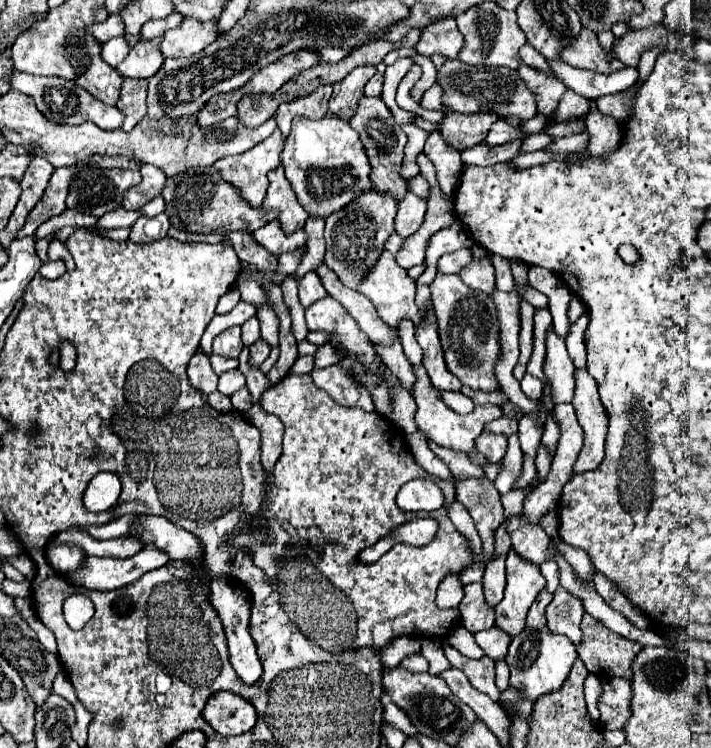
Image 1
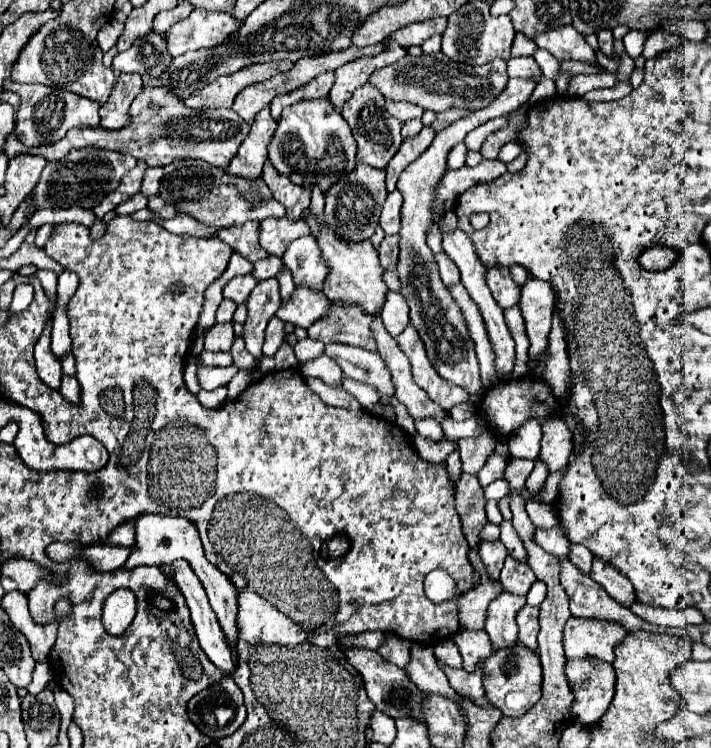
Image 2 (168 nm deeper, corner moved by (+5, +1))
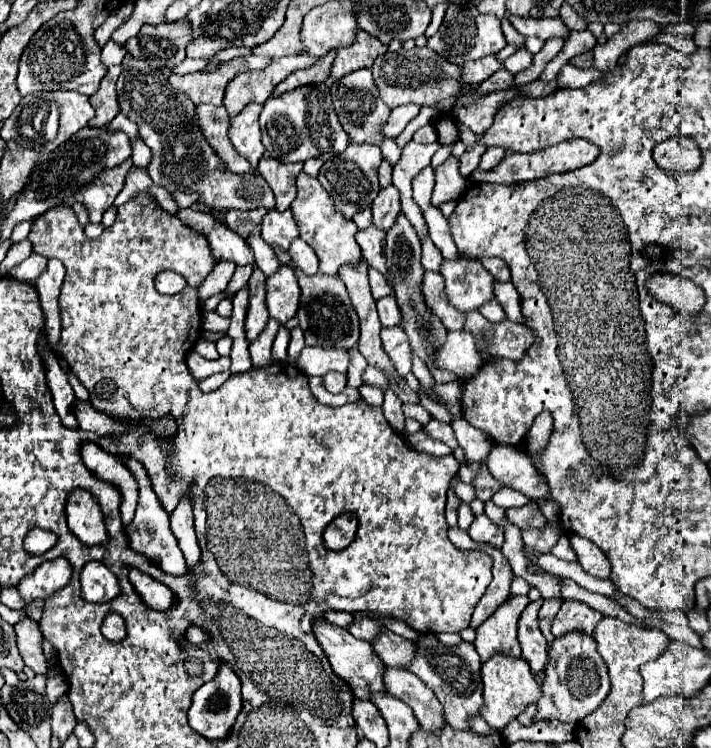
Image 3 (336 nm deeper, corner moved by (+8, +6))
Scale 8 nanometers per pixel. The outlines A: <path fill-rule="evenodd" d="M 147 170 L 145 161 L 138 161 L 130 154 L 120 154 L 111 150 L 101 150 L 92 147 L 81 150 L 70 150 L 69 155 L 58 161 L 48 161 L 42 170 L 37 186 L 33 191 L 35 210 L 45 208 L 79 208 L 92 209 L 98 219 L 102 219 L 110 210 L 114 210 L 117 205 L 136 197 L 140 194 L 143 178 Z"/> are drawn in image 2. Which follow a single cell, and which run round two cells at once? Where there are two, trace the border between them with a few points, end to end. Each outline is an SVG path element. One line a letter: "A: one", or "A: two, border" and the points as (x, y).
A: two, border (138, 161), (120, 179), (117, 187), (112, 189), (92, 209)

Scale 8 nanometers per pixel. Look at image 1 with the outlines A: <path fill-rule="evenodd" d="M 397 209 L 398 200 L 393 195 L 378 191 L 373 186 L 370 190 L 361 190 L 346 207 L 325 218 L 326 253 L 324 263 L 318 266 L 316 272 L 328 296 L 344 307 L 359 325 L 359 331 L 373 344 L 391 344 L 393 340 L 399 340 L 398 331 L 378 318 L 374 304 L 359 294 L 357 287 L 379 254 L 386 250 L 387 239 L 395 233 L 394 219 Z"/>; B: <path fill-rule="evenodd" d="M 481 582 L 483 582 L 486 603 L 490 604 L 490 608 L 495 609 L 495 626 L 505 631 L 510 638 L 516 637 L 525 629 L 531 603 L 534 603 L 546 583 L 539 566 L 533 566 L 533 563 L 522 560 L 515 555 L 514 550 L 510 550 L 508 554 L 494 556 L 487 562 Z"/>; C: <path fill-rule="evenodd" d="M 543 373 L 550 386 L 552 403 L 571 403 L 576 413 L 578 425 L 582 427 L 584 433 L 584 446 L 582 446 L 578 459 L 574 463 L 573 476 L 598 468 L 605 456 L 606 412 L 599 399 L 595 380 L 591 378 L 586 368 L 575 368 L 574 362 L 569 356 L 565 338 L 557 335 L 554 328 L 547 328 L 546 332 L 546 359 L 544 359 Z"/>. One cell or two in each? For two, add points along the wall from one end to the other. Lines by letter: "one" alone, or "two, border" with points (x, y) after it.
A: two, border (324, 262), (345, 286), (356, 290)
B: two, border (507, 554), (505, 561), (506, 581), (503, 594), (501, 599), (492, 607)
C: two, border (575, 368), (573, 371), (574, 386), (571, 402)

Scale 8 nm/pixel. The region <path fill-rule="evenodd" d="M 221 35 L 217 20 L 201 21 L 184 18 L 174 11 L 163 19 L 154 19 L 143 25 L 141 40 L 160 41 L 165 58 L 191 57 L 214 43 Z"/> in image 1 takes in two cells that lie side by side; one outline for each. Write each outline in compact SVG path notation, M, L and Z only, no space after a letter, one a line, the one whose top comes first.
M174 11L163 19L150 20L143 25L141 40L161 41L166 32L178 27L184 19L181 13Z
M186 17L182 24L164 34L160 48L165 58L191 57L214 43L219 35L217 20L205 22Z

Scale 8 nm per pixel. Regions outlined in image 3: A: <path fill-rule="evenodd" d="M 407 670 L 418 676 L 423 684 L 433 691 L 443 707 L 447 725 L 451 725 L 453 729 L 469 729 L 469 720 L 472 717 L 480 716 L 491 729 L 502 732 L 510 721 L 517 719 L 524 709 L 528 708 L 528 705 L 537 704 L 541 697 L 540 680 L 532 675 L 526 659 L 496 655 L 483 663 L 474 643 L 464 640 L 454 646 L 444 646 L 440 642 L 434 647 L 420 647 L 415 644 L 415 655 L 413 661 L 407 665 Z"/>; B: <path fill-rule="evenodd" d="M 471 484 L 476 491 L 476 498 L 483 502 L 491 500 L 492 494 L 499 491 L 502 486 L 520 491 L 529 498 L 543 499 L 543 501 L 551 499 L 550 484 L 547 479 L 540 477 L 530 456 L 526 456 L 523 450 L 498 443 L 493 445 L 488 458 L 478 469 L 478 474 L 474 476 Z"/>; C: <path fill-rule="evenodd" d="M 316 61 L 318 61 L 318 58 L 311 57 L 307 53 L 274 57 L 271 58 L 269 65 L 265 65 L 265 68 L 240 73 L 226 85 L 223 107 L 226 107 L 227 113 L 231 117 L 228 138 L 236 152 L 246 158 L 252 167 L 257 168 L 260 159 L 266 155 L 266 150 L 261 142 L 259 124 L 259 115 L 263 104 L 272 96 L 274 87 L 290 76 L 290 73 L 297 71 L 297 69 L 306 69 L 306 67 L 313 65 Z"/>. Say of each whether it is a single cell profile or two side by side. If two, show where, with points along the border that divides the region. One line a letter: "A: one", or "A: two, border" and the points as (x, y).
A: two, border (483, 663), (479, 671), (479, 677), (482, 682), (482, 703), (478, 712), (479, 715)
B: two, border (483, 463), (489, 472), (503, 485)
C: two, border (262, 105), (257, 102), (249, 102), (231, 118)

